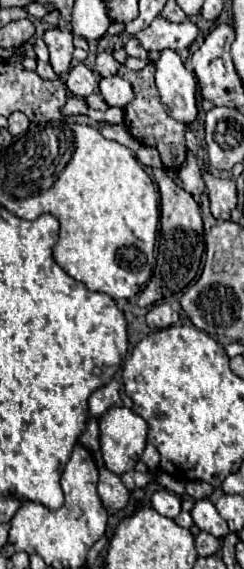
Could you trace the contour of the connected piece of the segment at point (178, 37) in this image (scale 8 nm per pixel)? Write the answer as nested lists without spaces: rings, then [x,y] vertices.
[[[156,16],[148,28],[144,28],[136,34],[136,38],[148,52],[156,54],[164,48],[172,48],[176,52],[184,50],[198,38],[198,34],[200,34],[198,26],[190,20],[178,24],[178,22],[170,22],[170,20],[162,18],[162,16]]]

